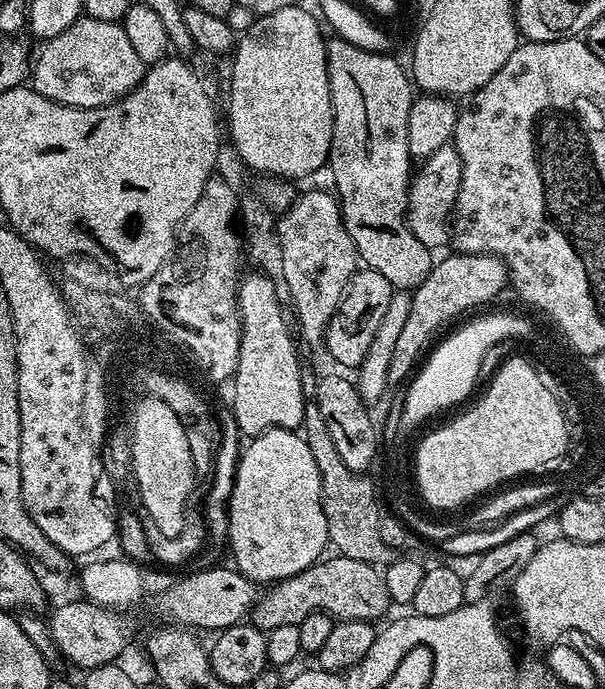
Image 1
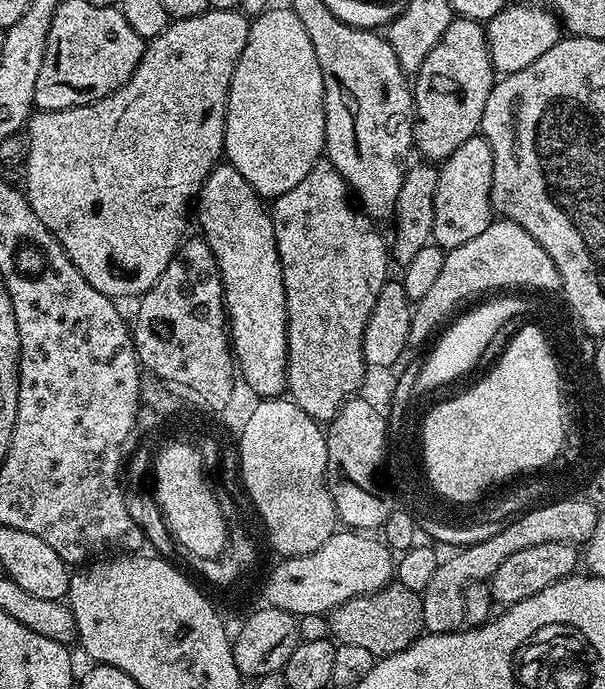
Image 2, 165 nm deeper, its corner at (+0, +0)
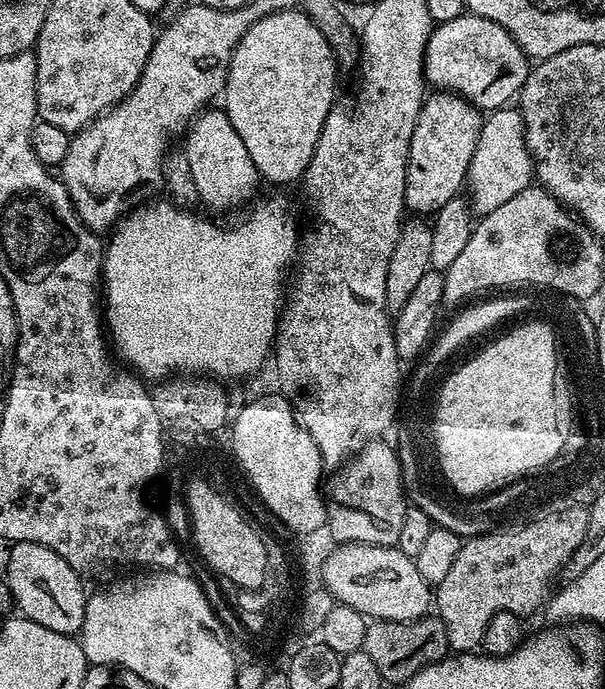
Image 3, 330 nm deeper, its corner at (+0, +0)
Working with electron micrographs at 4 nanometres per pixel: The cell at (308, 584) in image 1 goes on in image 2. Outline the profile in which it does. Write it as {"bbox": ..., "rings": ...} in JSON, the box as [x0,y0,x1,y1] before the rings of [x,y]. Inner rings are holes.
{"bbox":[327,582,424,658],"rings":[[[393,582],[368,596],[350,598],[327,613],[328,631],[333,641],[363,646],[377,658],[398,654],[406,650],[424,632],[422,622],[422,598],[414,590],[406,590],[399,582]]]}

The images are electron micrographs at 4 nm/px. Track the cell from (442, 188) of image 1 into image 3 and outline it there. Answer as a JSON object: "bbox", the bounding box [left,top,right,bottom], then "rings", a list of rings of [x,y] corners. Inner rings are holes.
{"bbox":[466,106,534,216],"rings":[[[505,106],[489,111],[478,134],[478,146],[474,146],[474,158],[470,158],[466,181],[466,199],[475,215],[489,216],[498,206],[510,202],[514,194],[533,187],[534,165],[524,137],[524,119],[519,107]]]}

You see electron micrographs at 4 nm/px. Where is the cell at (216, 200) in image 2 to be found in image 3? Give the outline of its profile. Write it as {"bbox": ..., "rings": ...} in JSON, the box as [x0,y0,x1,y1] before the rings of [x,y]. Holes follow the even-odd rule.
{"bbox":[182,107,262,212],"rings":[[[209,107],[192,121],[187,136],[188,141],[182,144],[182,151],[190,162],[199,203],[216,212],[228,212],[239,204],[247,205],[253,199],[252,191],[256,183],[261,183],[262,177],[256,171],[254,162],[250,162],[250,153],[246,151],[246,146],[242,146],[238,130],[230,126],[227,114],[219,107]]]}

